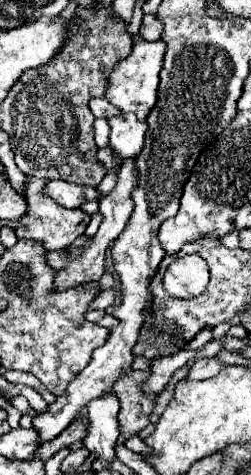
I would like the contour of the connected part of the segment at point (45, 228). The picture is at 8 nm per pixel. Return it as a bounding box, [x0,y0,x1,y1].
[17,178,89,250]

